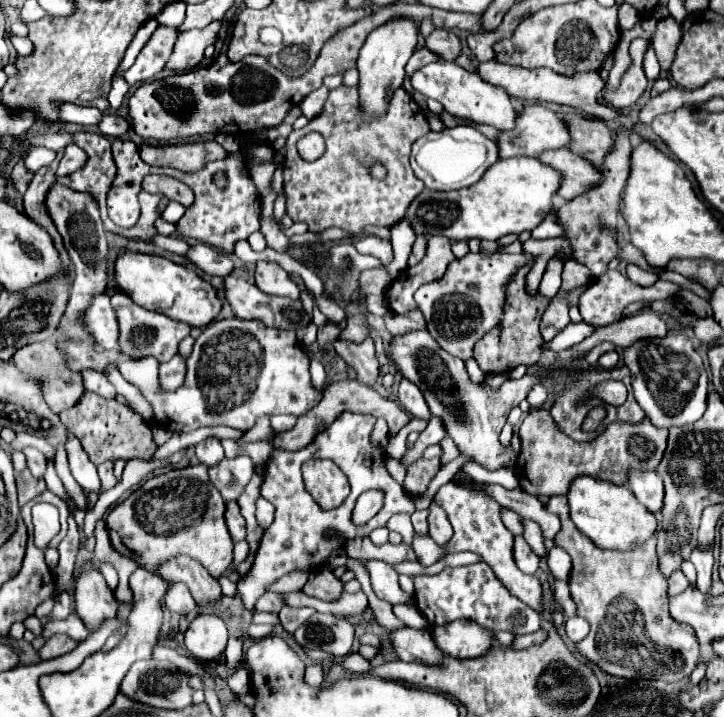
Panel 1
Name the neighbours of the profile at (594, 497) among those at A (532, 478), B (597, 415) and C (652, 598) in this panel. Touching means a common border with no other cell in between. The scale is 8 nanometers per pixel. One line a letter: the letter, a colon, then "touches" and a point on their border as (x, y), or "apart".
A: touches (597, 479)
B: apart
C: touches (602, 547)

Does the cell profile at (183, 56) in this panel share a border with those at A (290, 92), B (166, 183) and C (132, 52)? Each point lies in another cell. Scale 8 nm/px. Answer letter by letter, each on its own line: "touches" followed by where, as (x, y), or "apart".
A: touches (185, 70)
B: apart
C: apart

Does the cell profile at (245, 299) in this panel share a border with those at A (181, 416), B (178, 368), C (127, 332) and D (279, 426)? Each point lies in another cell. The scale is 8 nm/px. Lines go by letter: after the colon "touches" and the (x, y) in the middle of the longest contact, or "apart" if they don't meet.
A: touches (259, 321)
B: apart
C: apart
D: apart

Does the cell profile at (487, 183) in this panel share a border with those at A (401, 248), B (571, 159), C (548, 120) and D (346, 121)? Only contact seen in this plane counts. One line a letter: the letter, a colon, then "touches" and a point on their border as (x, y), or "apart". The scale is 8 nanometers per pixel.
A: touches (411, 226)
B: touches (555, 169)
C: touches (519, 155)
D: touches (411, 202)

